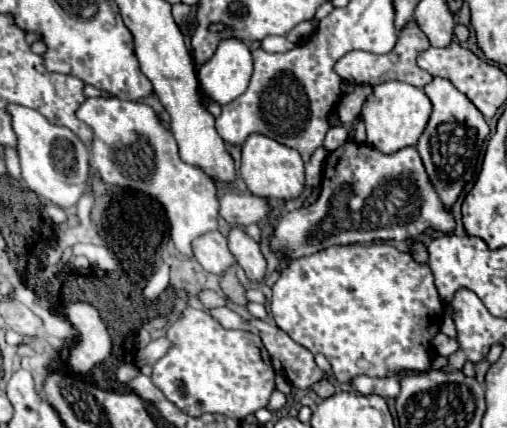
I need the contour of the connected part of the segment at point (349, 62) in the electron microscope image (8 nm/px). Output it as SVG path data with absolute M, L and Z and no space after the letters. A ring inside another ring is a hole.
M412 20L398 36L398 42L394 46L392 52L384 54L384 56L378 56L378 54L372 54L372 52L348 52L346 56L342 56L334 70L338 72L338 76L350 84L370 84L370 86L376 86L376 84L382 84L382 82L388 82L388 80L400 80L400 82L406 82L406 84L412 84L416 88L424 88L426 84L432 82L432 76L424 70L418 68L416 64L416 58L420 52L424 52L428 48L428 38L424 36L424 32L418 28L418 24Z

